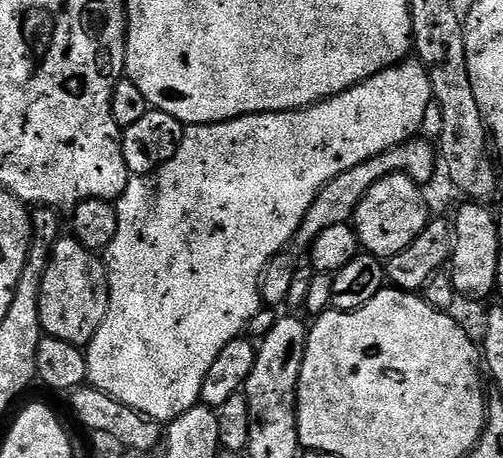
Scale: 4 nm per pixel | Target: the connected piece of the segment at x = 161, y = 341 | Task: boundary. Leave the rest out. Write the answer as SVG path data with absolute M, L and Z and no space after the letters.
M408 58L392 68L373 74L365 82L345 90L341 94L311 104L308 108L298 108L296 112L253 112L249 116L239 116L236 120L226 120L220 124L193 124L184 127L181 146L177 146L177 154L169 162L165 162L158 170L148 176L131 176L125 190L113 207L117 214L117 234L113 234L113 242L105 249L107 266L107 285L109 286L109 306L97 334L93 334L90 344L86 345L87 384L101 390L117 402L129 406L148 416L151 420L170 422L185 414L190 408L200 403L201 386L205 383L205 374L217 362L217 354L229 346L229 342L240 339L247 328L247 323L264 307L259 293L259 283L267 264L278 252L282 252L295 239L295 232L301 226L309 206L313 206L313 198L321 194L321 186L337 174L345 174L345 170L353 170L353 166L361 166L361 162L369 162L369 158L377 158L397 146L414 140L420 135L425 110L433 102L431 83L425 66L418 59Z

